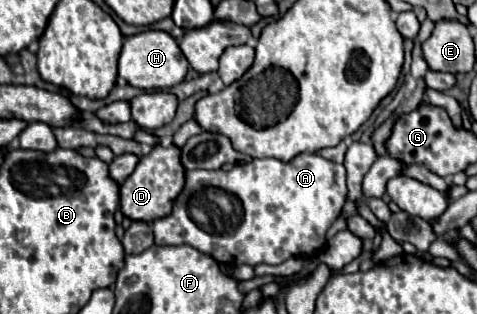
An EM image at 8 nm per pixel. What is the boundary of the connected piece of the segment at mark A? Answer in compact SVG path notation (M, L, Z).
M299 154L291 162L281 162L277 158L261 158L251 160L249 164L237 164L229 172L189 170L185 178L185 188L177 196L173 212L153 222L155 244L189 244L203 254L215 256L217 262L227 266L281 264L291 256L315 256L325 246L325 234L347 200L345 166L325 160L319 154Z

